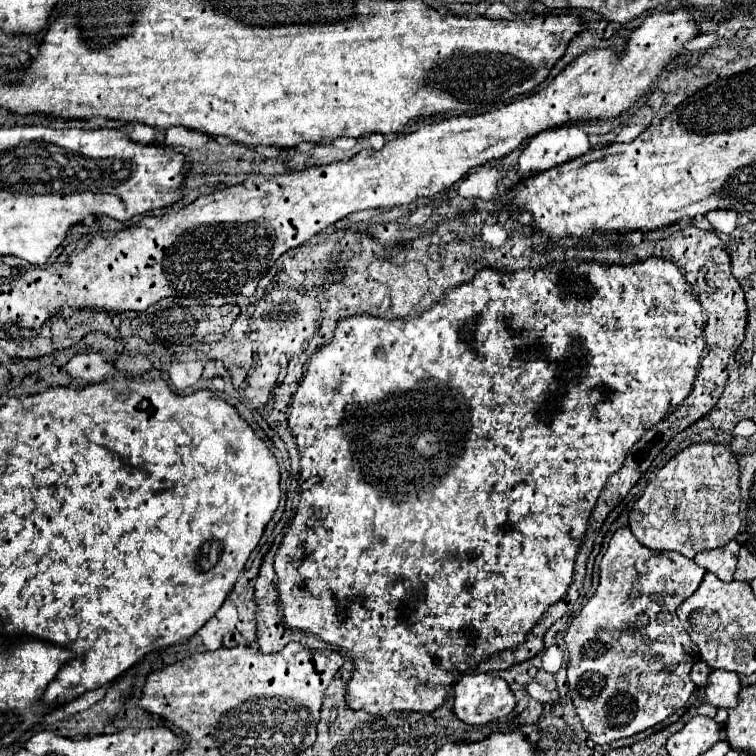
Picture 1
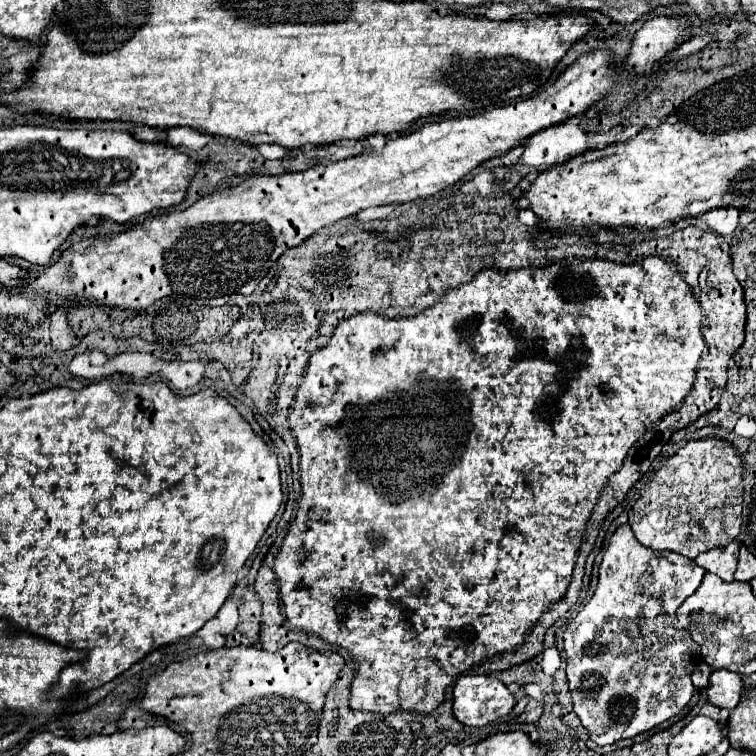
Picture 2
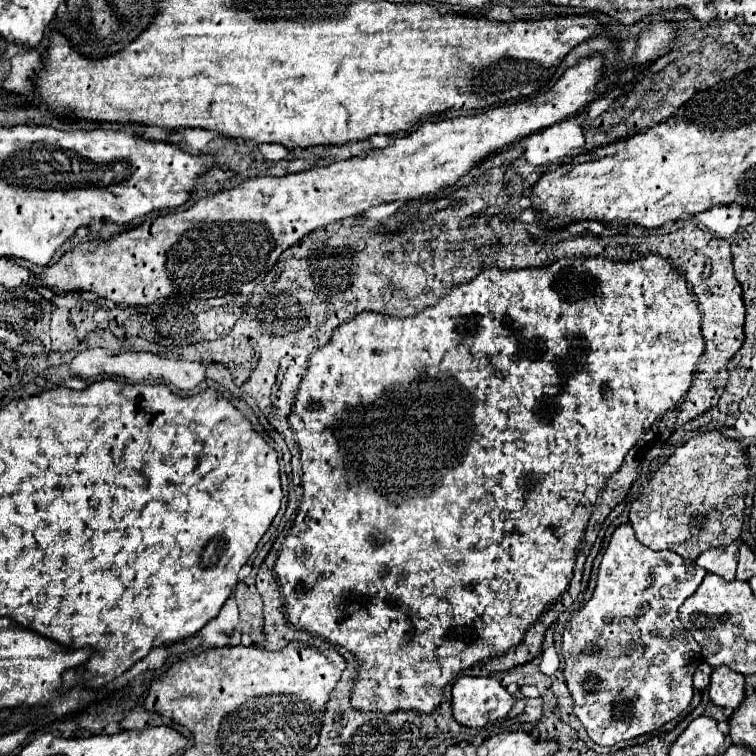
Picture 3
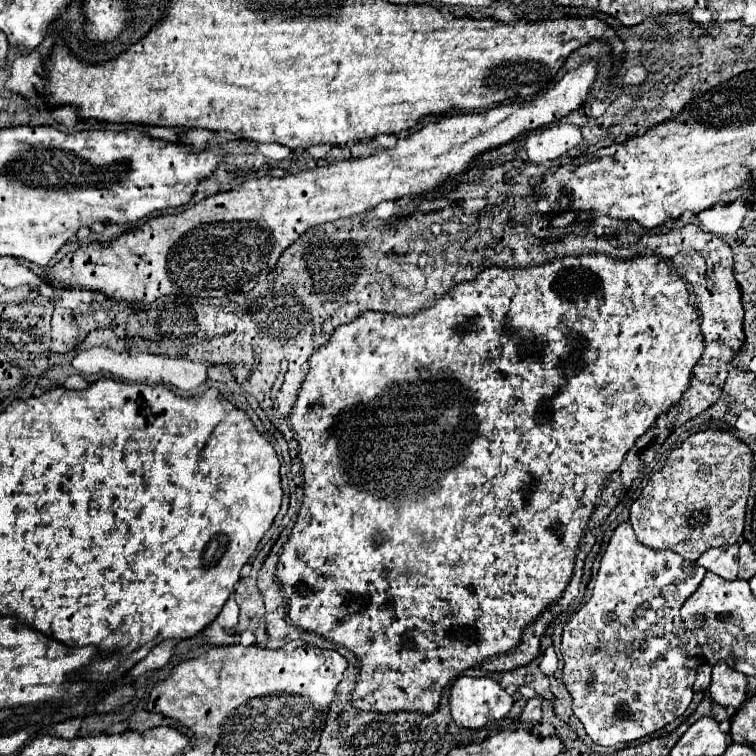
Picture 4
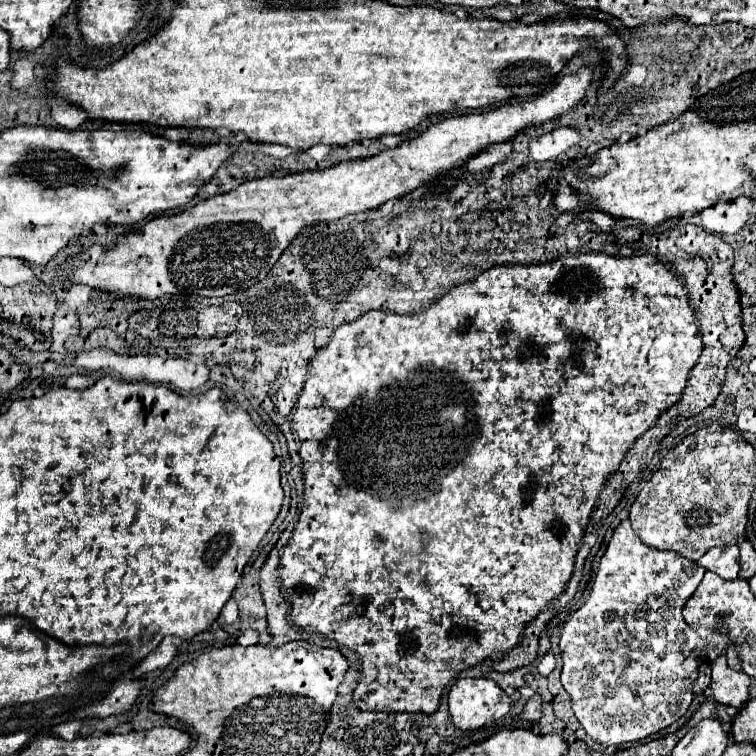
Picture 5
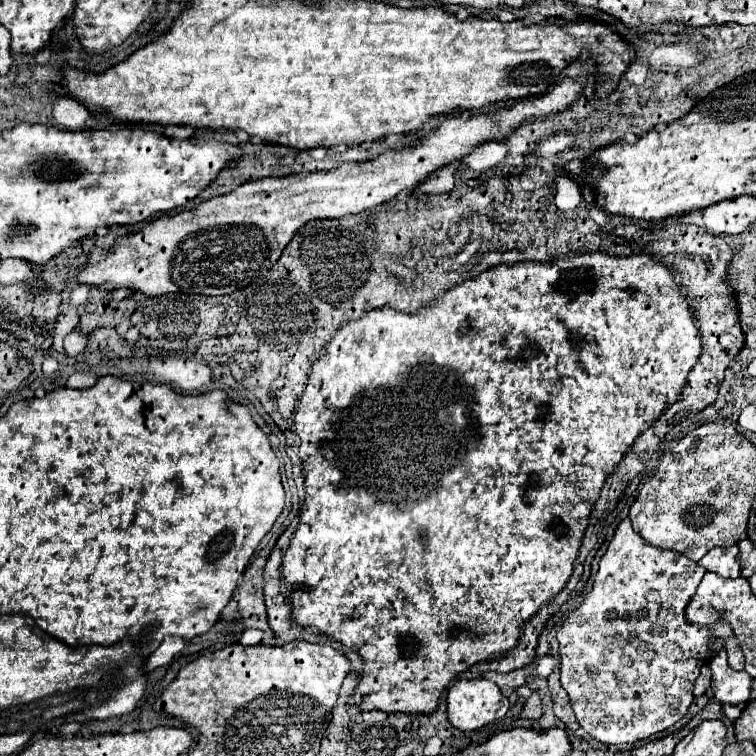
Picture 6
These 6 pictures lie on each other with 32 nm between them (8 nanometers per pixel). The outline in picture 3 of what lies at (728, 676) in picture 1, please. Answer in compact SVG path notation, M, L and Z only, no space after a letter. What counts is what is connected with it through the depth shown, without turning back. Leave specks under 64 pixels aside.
M718 666L712 670L710 680L710 700L722 708L738 708L744 700L744 676L730 670L728 666Z

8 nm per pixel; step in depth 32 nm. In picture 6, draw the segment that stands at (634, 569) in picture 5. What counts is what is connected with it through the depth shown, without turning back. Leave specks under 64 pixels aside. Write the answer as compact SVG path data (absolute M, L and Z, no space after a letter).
M622 520L616 528L616 534L606 550L606 554L602 556L600 560L600 570L594 578L594 586L592 590L588 592L586 600L574 610L570 612L570 616L564 620L564 624L560 626L558 634L556 634L556 640L560 644L560 682L562 682L562 688L568 692L570 696L570 702L572 702L572 708L574 708L574 714L580 722L580 726L596 740L604 742L604 744L634 744L634 742L640 742L652 734L658 734L670 726L674 726L680 718L684 718L684 714L688 712L690 704L692 704L692 688L694 688L694 680L698 678L698 672L704 664L710 662L710 640L716 638L716 640L722 640L724 642L724 648L728 652L728 664L734 668L734 670L744 670L744 652L732 632L732 626L728 622L718 622L718 624L712 624L712 626L706 626L708 628L708 634L702 632L702 626L698 624L688 624L686 616L684 616L684 610L690 602L690 598L694 596L702 576L706 574L706 568L702 568L698 562L692 562L688 560L686 556L674 552L674 550L662 550L658 546L652 546L648 544L640 534L634 532L630 520Z

